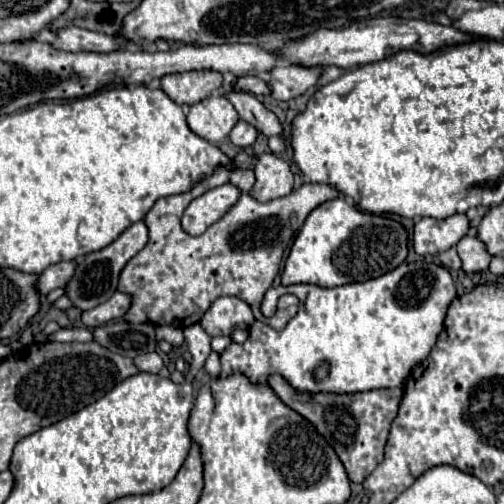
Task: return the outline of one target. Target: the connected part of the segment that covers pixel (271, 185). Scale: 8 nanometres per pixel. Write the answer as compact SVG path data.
M271 152L259 156L255 176L257 182L251 194L263 202L287 196L293 190L293 172L289 164Z

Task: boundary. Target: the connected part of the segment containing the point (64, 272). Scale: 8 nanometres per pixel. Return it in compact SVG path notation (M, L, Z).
M71 260L71 262L53 264L47 270L43 270L41 276L39 276L39 290L41 290L41 294L47 294L47 292L51 292L55 288L65 286L65 282L69 282L69 278L73 278L75 268L77 268L77 262Z

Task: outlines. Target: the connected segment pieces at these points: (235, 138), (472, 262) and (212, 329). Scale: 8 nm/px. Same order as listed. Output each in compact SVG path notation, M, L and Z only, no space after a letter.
M239 120L239 122L235 124L235 128L231 130L229 138L231 138L231 142L233 142L235 146L239 146L239 148L249 148L249 146L255 142L255 138L257 138L257 130L255 130L251 124Z
M467 234L459 240L457 244L457 252L459 252L459 258L463 262L463 270L467 274L471 272L483 272L489 268L489 262L491 262L491 254L485 246L485 242L481 242L475 234Z
M235 296L217 298L201 318L201 328L209 336L231 336L235 328L249 328L255 322L251 306Z

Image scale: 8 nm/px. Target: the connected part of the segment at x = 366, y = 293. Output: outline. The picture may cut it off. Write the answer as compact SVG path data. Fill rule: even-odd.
M403 262L399 268L379 278L335 288L323 288L313 284L269 288L261 304L261 312L265 317L271 317L276 312L278 297L283 294L295 294L301 300L299 312L289 320L283 330L273 330L263 322L255 322L249 328L249 340L245 344L231 342L227 350L223 350L221 376L229 376L233 370L237 370L253 382L265 382L269 374L277 372L285 376L285 380L299 392L351 394L375 388L403 386L413 366L417 366L433 350L437 336L443 330L447 306L457 296L449 270L429 262Z

